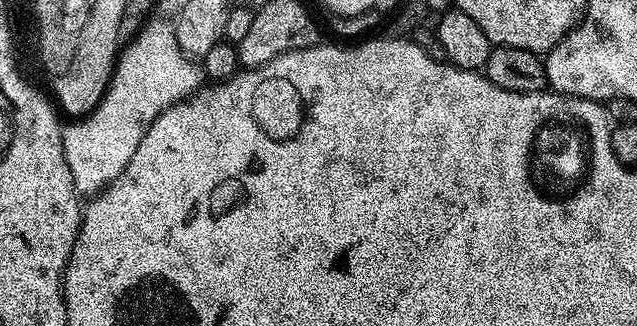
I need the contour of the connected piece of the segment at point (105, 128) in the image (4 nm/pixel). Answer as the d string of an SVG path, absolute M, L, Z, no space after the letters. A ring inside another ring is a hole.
M148 19L127 43L126 48L120 52L119 60L115 64L115 73L111 76L109 86L97 107L88 116L76 119L71 125L63 128L65 162L69 162L75 190L80 197L94 197L107 185L112 184L125 170L129 158L137 154L137 146L141 146L141 138L145 138L152 122L167 108L186 101L192 94L198 93L201 88L199 83L204 83L204 69L189 59L181 50L181 46L177 46L174 27L168 21L166 24L163 20L155 19Z

